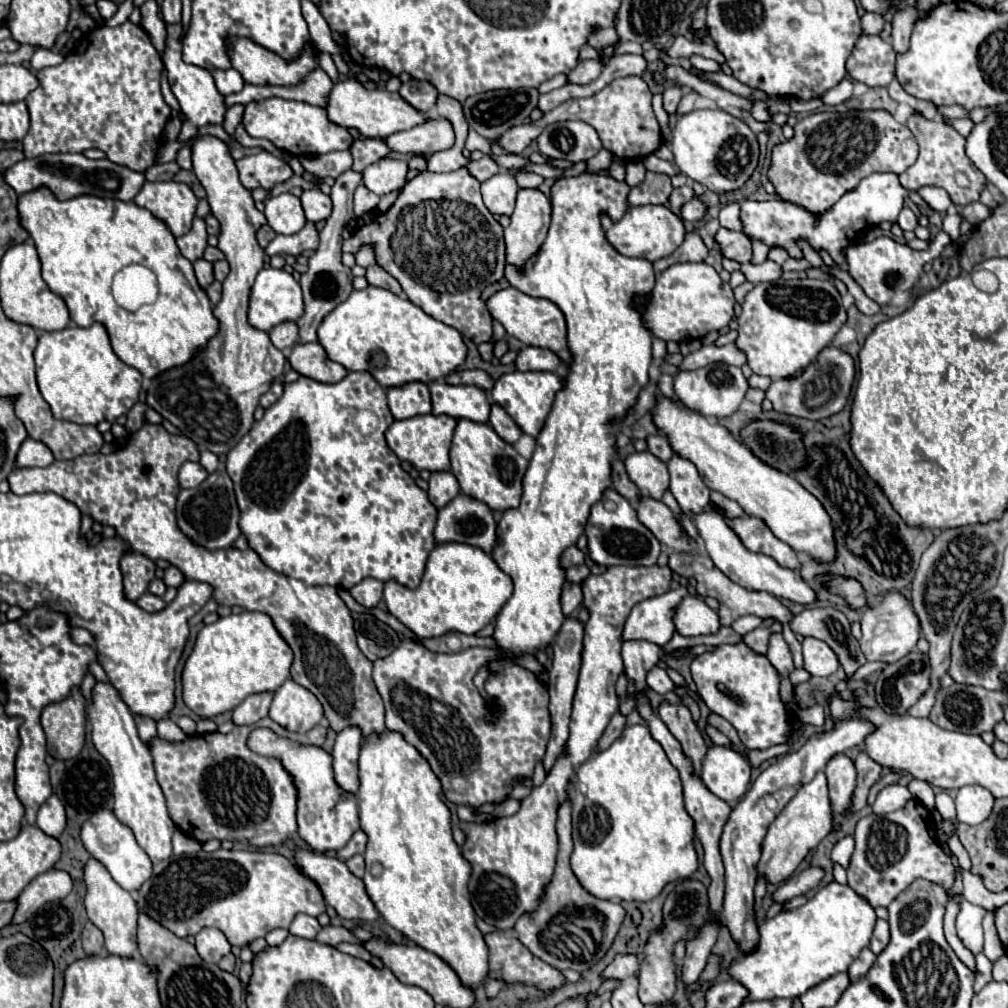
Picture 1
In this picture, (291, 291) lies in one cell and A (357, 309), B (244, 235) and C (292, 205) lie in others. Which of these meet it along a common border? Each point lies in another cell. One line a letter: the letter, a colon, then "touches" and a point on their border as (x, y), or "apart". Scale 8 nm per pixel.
A: apart
B: touches (248, 305)
C: apart

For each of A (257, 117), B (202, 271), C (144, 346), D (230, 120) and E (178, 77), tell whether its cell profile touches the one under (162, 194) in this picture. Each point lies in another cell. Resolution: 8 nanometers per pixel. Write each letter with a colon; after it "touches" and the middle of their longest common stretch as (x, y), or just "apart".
A: apart
B: apart
C: touches (155, 216)
D: apart
E: apart

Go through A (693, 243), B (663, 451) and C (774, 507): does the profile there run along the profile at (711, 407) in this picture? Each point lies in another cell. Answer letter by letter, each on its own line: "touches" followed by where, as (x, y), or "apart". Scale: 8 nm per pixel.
A: apart
B: apart
C: touches (696, 412)

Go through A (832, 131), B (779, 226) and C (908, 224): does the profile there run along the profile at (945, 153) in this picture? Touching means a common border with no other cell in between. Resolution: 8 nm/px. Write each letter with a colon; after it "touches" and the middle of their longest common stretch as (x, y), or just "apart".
A: touches (918, 146)
B: touches (901, 185)
C: apart

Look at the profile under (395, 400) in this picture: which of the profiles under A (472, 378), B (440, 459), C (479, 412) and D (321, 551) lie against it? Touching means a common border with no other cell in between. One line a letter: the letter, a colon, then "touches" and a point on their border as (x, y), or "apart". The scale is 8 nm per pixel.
A: apart
B: touches (413, 416)
C: touches (430, 397)
D: touches (387, 404)

